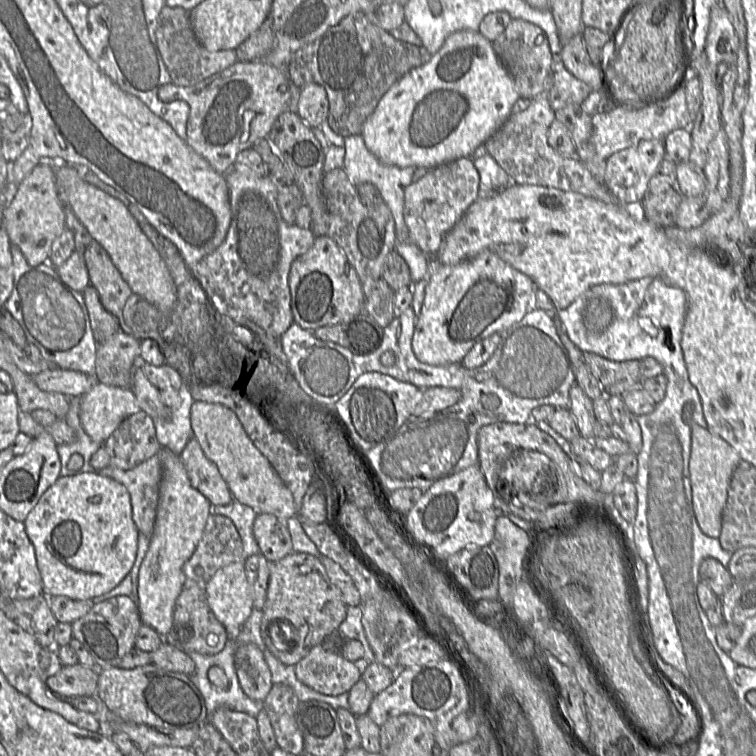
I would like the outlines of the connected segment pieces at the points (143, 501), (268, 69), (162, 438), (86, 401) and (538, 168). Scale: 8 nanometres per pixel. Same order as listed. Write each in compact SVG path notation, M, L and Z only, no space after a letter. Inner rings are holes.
M159 454L129 470L109 465L101 469L99 473L122 483L127 488L131 497L132 518L138 531L151 537L154 532L162 480Z
M237 61L225 70L192 86L178 86L173 82L163 85L159 88L158 96L165 103L181 100L189 105L187 135L184 141L207 160L217 173L225 175L233 168L237 155L241 151L251 148L259 140L266 139L278 116L288 110L289 84L290 81L285 70L263 61Z
M183 378L182 383L178 390L179 406L169 410L169 417L152 418L159 443L162 447L167 447L178 455L194 437L190 414L191 406L195 400Z
M95 380L94 385L81 397L79 415L85 432L92 440L103 445L126 417L140 410L130 388L109 386Z
M541 93L531 99L529 107L513 113L483 145L499 166L510 176L512 183L553 187L594 198L606 204L621 204L605 187L598 183L579 159L559 155L548 143L547 134L555 120L547 94Z

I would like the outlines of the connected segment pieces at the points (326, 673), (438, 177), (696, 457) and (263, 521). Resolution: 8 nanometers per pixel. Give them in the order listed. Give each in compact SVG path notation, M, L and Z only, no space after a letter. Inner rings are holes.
M321 644L314 646L295 665L295 673L302 683L327 695L349 692L362 678L353 662L339 652L324 649Z
M469 157L439 165L417 182L411 183L404 192L404 220L410 239L427 256L439 249L444 236L455 226L466 210L478 198L480 175Z
M693 425L689 461L692 505L701 531L708 537L718 538L722 528L722 513L727 501L728 487L733 471L741 461L735 449L707 428Z
M258 513L253 524L253 535L269 562L278 561L293 553L292 539L286 523L269 513Z

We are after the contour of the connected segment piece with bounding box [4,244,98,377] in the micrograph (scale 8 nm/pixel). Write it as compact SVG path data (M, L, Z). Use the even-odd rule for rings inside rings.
M10 245L13 288L4 308L23 329L26 339L40 351L42 359L54 367L75 370L94 377L98 343L91 330L82 292L66 285L49 262L31 266L20 249Z

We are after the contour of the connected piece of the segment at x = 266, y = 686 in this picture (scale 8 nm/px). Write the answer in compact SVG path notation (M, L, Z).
M254 644L240 645L235 668L241 688L254 700L263 701L272 688L272 676L262 651Z

